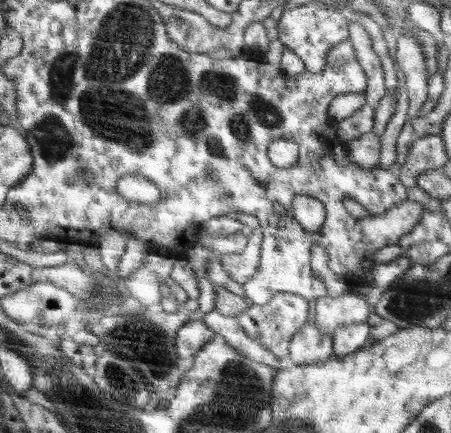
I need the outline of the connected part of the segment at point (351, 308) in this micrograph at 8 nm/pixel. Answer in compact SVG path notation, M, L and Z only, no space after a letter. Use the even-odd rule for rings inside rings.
M354 290L344 291L340 296L319 298L312 305L312 315L316 327L322 333L334 336L336 327L352 323L366 323L370 314L370 305L366 298Z

